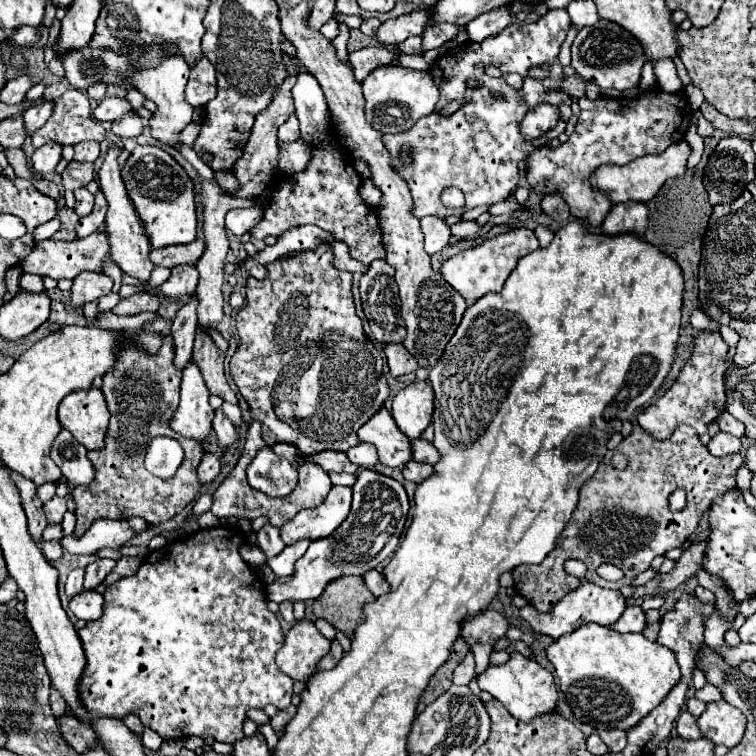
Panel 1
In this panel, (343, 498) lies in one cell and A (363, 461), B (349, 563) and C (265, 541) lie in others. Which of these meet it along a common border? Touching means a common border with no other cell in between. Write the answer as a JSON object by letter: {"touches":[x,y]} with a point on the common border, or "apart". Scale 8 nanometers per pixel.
{"A":"apart","B":{"touches":[342,521]},"C":{"touches":[280,536]}}

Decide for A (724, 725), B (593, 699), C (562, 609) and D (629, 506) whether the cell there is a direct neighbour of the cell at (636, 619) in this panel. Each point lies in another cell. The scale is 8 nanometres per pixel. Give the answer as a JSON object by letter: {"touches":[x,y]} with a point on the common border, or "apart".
{"A":"apart","B":{"touches":[623,632]},"C":{"touches":[618,617]},"D":"apart"}

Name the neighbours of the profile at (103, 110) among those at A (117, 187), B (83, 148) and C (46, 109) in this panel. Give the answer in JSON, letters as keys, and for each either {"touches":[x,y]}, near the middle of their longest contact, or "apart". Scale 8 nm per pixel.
{"A":"apart","B":"apart","C":"apart"}

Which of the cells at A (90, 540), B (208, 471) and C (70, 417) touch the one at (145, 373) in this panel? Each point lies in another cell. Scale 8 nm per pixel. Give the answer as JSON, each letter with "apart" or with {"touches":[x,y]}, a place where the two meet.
{"A":{"touches":[97,520]},"B":{"touches":[197,470]},"C":{"touches":[107,424]}}

